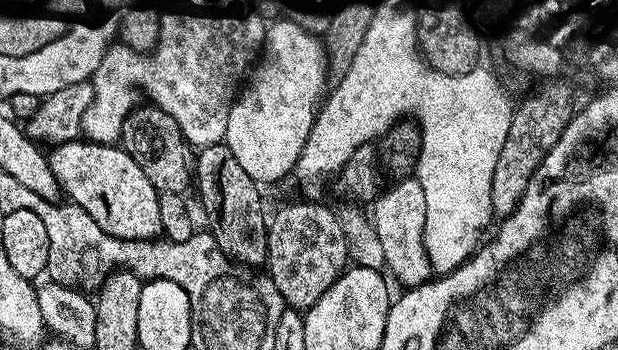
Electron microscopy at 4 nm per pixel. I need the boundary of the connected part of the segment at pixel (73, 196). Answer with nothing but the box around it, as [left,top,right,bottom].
[50,140,162,241]

